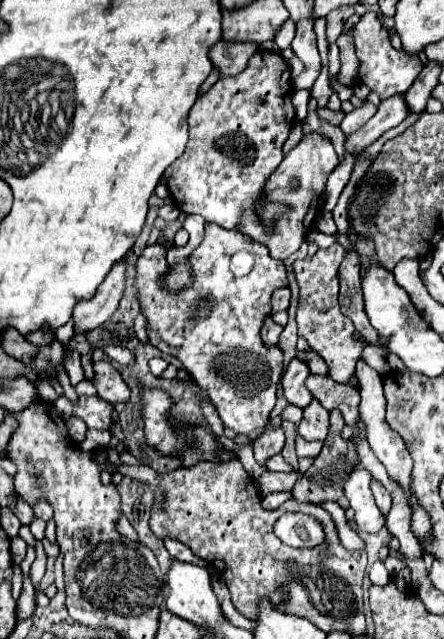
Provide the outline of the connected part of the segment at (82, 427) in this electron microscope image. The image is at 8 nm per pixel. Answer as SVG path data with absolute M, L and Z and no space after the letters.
M70 417L66 420L69 436L75 443L80 444L86 436L87 427L85 422L79 417Z

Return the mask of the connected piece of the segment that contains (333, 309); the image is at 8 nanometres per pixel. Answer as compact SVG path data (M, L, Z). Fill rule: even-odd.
M333 243L329 249L319 249L311 259L293 263L293 271L299 283L299 309L297 309L299 335L305 337L309 347L323 357L323 361L329 367L329 377L337 383L347 383L351 379L351 375L355 373L355 363L365 347L363 343L351 341L355 327L339 311L337 271L343 257L345 257L345 249L339 243Z

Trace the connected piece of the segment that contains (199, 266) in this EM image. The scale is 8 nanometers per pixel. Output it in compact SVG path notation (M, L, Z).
M205 223L205 237L201 245L189 255L189 267L193 273L193 283L179 293L171 293L159 283L161 277L169 273L163 247L147 245L139 255L135 263L135 289L141 313L147 319L149 341L163 353L169 353L181 361L183 369L207 393L225 427L247 435L253 431L253 427L267 425L277 401L275 393L283 373L283 351L277 345L265 347L259 337L263 319L271 311L273 291L287 285L283 261L271 259L267 247L247 239L247 235L239 231L229 231L215 223Z

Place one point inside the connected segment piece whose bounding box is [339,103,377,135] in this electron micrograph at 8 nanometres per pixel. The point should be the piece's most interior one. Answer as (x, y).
(359, 116)

